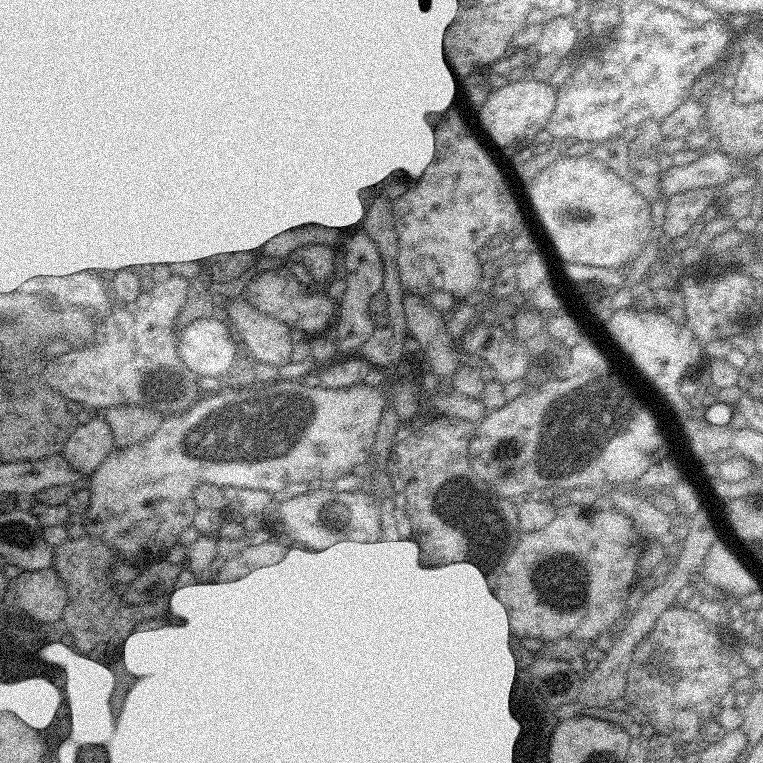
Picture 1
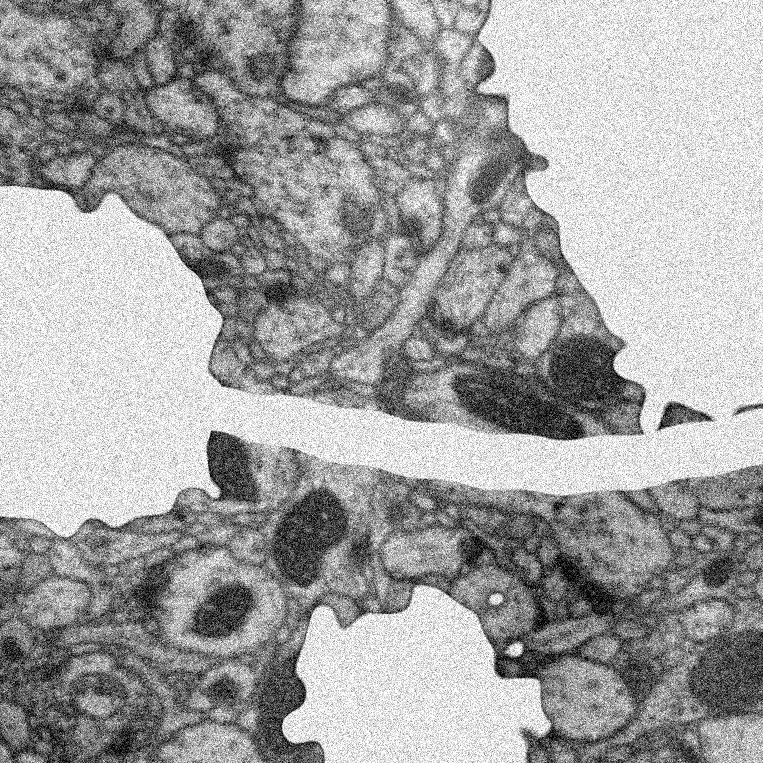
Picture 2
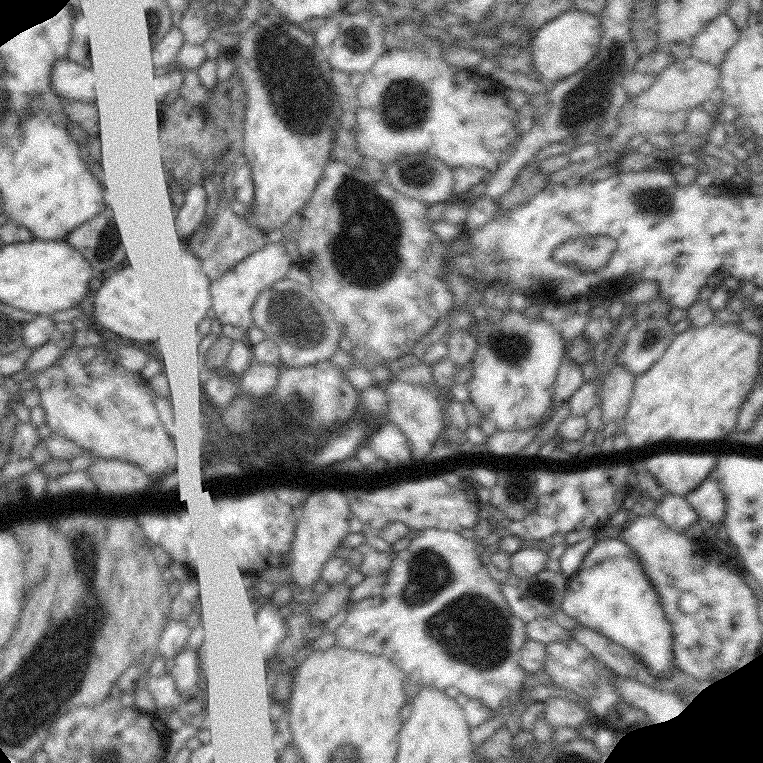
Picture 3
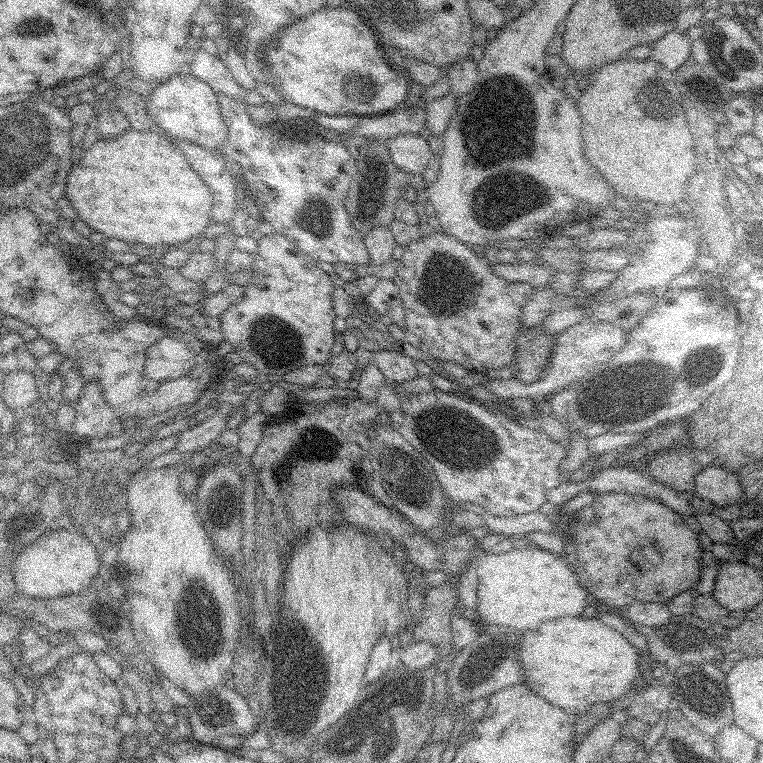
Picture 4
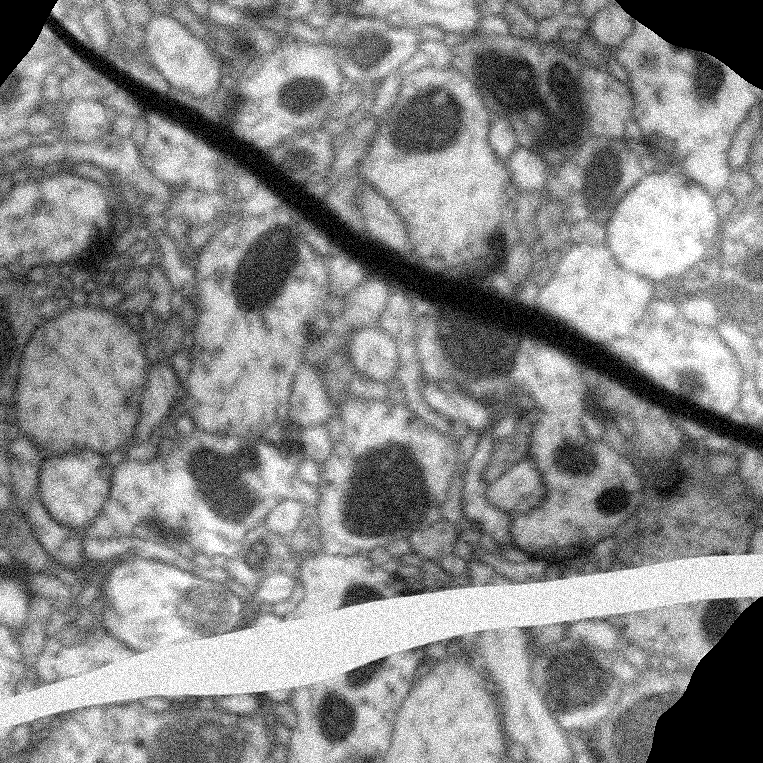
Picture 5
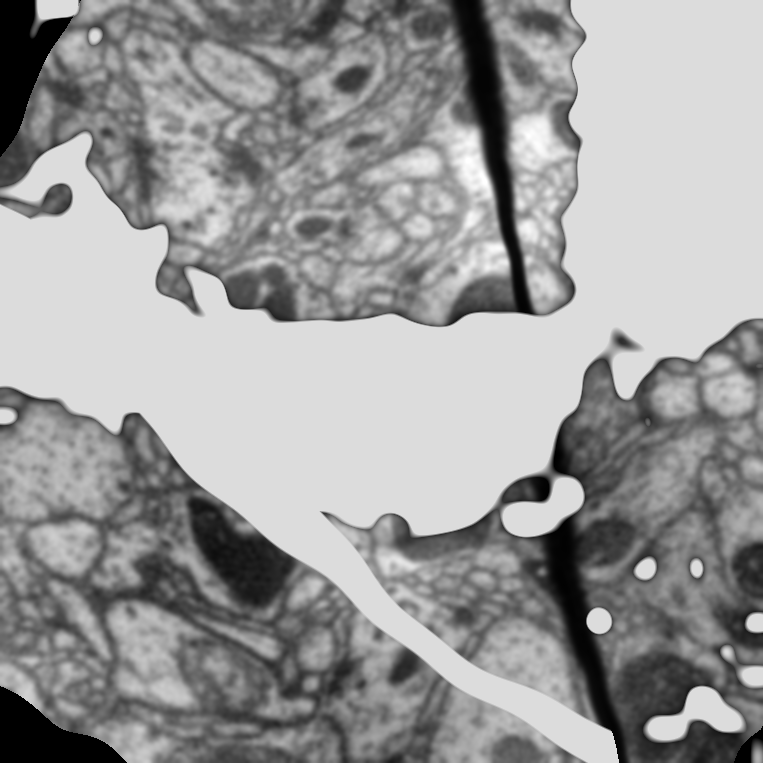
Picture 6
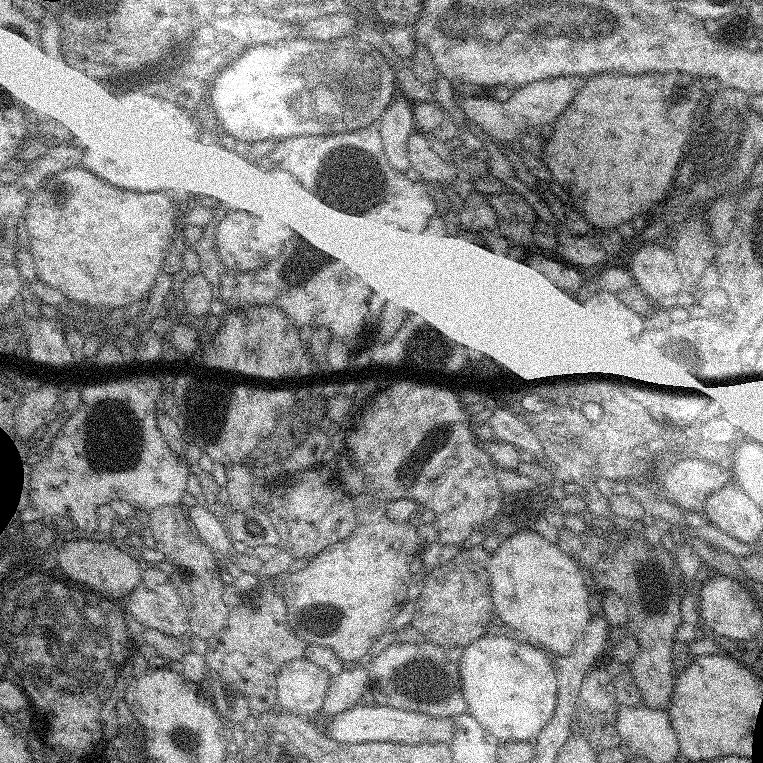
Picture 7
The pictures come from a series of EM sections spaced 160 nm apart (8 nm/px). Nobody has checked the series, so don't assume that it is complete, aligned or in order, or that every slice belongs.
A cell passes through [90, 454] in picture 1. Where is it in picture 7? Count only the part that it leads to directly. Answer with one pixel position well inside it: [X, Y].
[730, 509]

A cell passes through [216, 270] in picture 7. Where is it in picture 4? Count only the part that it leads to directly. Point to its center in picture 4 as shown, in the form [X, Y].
[297, 185]

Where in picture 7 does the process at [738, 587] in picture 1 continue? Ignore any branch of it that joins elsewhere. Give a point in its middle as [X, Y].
[107, 569]

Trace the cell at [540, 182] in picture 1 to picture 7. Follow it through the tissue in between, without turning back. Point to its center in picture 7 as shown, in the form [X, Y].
[95, 242]

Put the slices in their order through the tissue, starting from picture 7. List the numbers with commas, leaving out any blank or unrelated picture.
7, 6, 5, 4, 3, 2, 1

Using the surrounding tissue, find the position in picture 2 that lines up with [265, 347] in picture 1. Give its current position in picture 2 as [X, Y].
[494, 331]

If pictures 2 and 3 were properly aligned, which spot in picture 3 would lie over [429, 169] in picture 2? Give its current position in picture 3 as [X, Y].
[478, 544]

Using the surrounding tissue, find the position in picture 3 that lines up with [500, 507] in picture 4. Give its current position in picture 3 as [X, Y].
[228, 361]

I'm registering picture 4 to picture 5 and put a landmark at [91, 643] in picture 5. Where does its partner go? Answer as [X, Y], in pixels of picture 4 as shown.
[258, 0]

